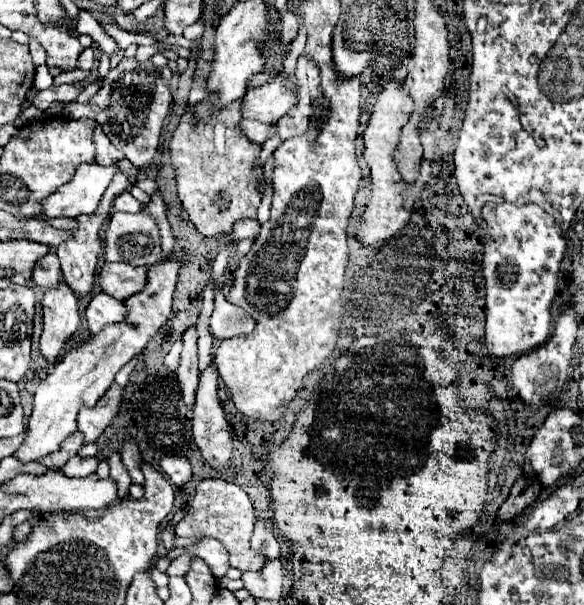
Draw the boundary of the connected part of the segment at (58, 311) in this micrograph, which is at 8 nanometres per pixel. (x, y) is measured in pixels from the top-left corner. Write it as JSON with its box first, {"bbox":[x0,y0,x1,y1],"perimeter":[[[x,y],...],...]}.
{"bbox":[40,282,78,366],"perimeter":[[[64,282],[58,288],[50,288],[42,298],[42,320],[44,330],[40,336],[40,352],[48,360],[48,366],[54,364],[56,356],[62,354],[68,338],[78,330],[78,296],[66,288]]]}

